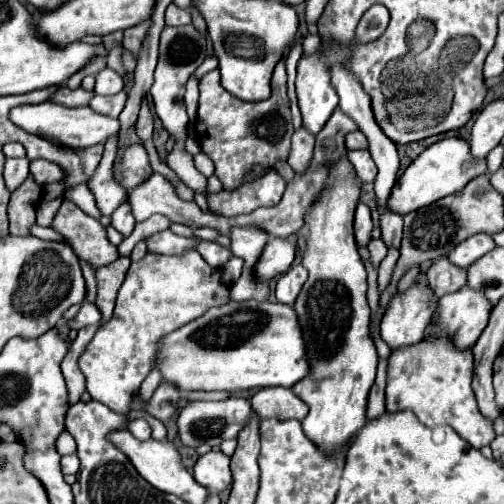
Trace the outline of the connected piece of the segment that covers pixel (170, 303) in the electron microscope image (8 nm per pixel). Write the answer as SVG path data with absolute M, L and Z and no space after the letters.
M194 249L184 251L180 255L158 255L158 253L146 253L144 259L134 261L126 273L126 279L118 291L114 315L108 323L100 325L94 333L92 341L86 345L84 353L80 355L80 371L84 371L86 379L86 391L92 395L92 399L104 403L116 413L128 413L128 405L138 397L140 383L146 379L146 375L152 371L154 361L154 341L158 341L162 335L168 335L176 331L178 327L190 323L192 319L204 315L212 307L220 307L230 303L228 297L230 287L222 281L222 271L210 267L200 253Z

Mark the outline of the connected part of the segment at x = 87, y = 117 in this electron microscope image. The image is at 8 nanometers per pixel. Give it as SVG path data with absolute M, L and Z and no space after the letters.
M44 101L38 105L20 105L10 111L10 119L28 133L40 135L50 141L58 141L66 147L90 147L96 143L106 143L110 137L118 135L120 121L108 115L100 115L90 107L64 107L54 101Z

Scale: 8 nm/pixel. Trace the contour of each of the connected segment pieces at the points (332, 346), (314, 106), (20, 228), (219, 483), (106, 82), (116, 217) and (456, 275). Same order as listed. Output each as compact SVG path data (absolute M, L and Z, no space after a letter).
M344 155L344 161L336 161L336 165L332 165L332 169L328 171L328 189L324 189L324 193L316 197L316 205L308 209L308 221L304 221L308 235L306 249L302 253L302 265L308 269L308 281L304 283L294 303L296 315L300 317L300 327L304 329L304 339L308 341L308 363L312 365L312 373L308 373L304 381L298 381L292 387L292 391L310 407L308 415L302 421L306 435L312 437L312 441L320 449L328 449L328 453L342 447L352 435L356 435L364 427L368 391L374 383L378 365L376 347L370 337L370 307L366 303L366 267L358 253L358 245L354 241L352 231L352 217L360 199L360 187L362 181L356 177L352 163Z
M302 57L296 75L296 97L302 113L302 125L316 135L332 111L338 107L338 95L330 87L328 67L322 57Z
M28 175L28 179L12 193L8 205L12 235L28 235L28 227L36 223L36 205L42 199L42 191L42 185L38 185L34 177Z
M208 451L194 465L194 479L210 493L220 493L232 485L230 457L222 451Z
M106 67L96 75L96 87L94 87L96 95L116 95L122 89L124 89L124 79L116 71Z
M124 203L112 213L112 227L122 233L122 237L128 237L134 229L134 217L130 213L130 205Z
M440 257L440 261L434 261L426 273L436 297L454 293L466 285L466 271L452 265L446 257Z

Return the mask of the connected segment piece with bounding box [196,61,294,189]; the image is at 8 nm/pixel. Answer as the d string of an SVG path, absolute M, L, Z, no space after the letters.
M280 61L274 69L276 81L272 83L272 97L266 101L240 101L238 97L230 95L220 85L220 71L214 69L206 73L200 79L200 107L198 107L198 121L196 121L196 139L202 147L202 151L214 161L216 175L224 183L224 189L236 189L242 183L242 177L250 171L252 165L262 165L266 169L272 169L272 165L278 159L288 159L290 151L290 137L294 133L292 121L290 121L290 101L286 95L286 69L284 61Z

